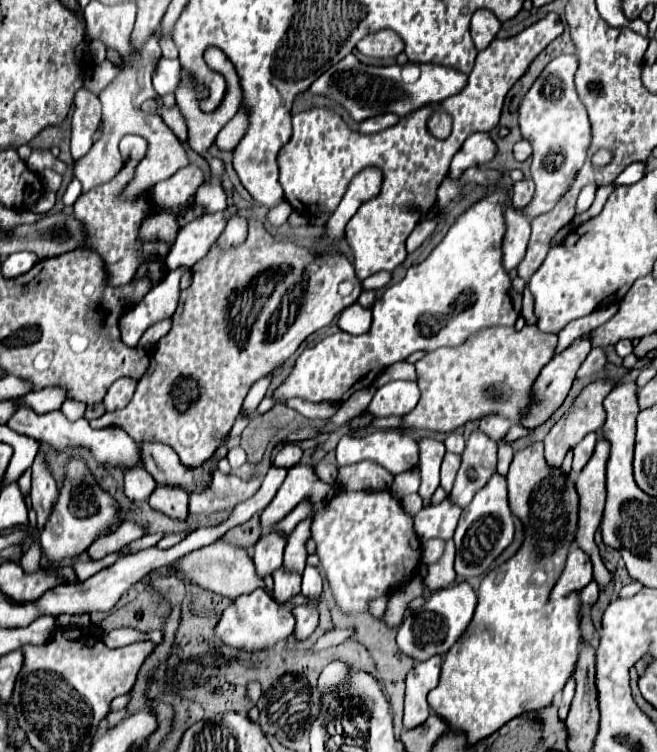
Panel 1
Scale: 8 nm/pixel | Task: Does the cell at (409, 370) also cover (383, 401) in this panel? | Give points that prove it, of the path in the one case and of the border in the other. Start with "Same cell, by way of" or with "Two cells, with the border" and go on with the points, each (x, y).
Two cells, with the border (378, 387), (386, 385), (387, 383), (390, 383), (394, 380), (407, 380), (418, 382)

